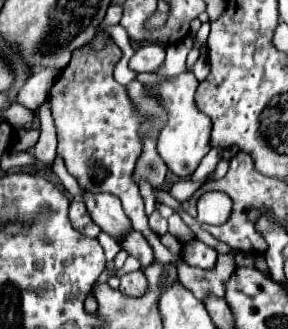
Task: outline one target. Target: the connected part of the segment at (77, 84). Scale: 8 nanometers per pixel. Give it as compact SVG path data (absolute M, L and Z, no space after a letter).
M109 37L101 51L95 51L89 45L77 49L69 65L63 67L61 73L55 77L53 85L49 87L47 103L57 131L57 155L65 161L67 171L77 179L77 183L85 191L111 193L119 197L135 231L141 231L147 237L149 245L155 249L157 261L177 263L179 283L185 289L189 289L199 301L203 301L207 295L223 297L221 283L227 281L227 277L231 277L235 271L233 255L219 255L217 267L213 271L201 271L189 267L169 249L165 249L161 239L147 225L147 215L143 211L143 197L139 193L137 183L131 179L135 161L143 151L143 137L139 135L139 129L147 121L147 117L135 109L133 101L127 95L125 85L119 85L113 79L113 69L121 59L121 55L123 55L121 49Z

